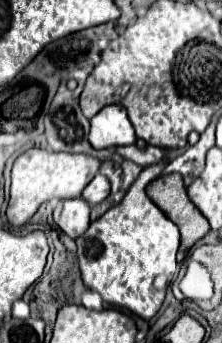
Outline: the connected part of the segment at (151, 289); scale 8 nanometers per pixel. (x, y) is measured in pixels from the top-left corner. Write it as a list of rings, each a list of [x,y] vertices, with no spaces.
[[[167,162],[143,168],[123,202],[91,222],[83,236],[77,238],[77,260],[87,288],[97,290],[107,304],[127,308],[133,314],[151,320],[166,296],[177,272],[179,228],[151,202],[145,188],[163,174]]]

